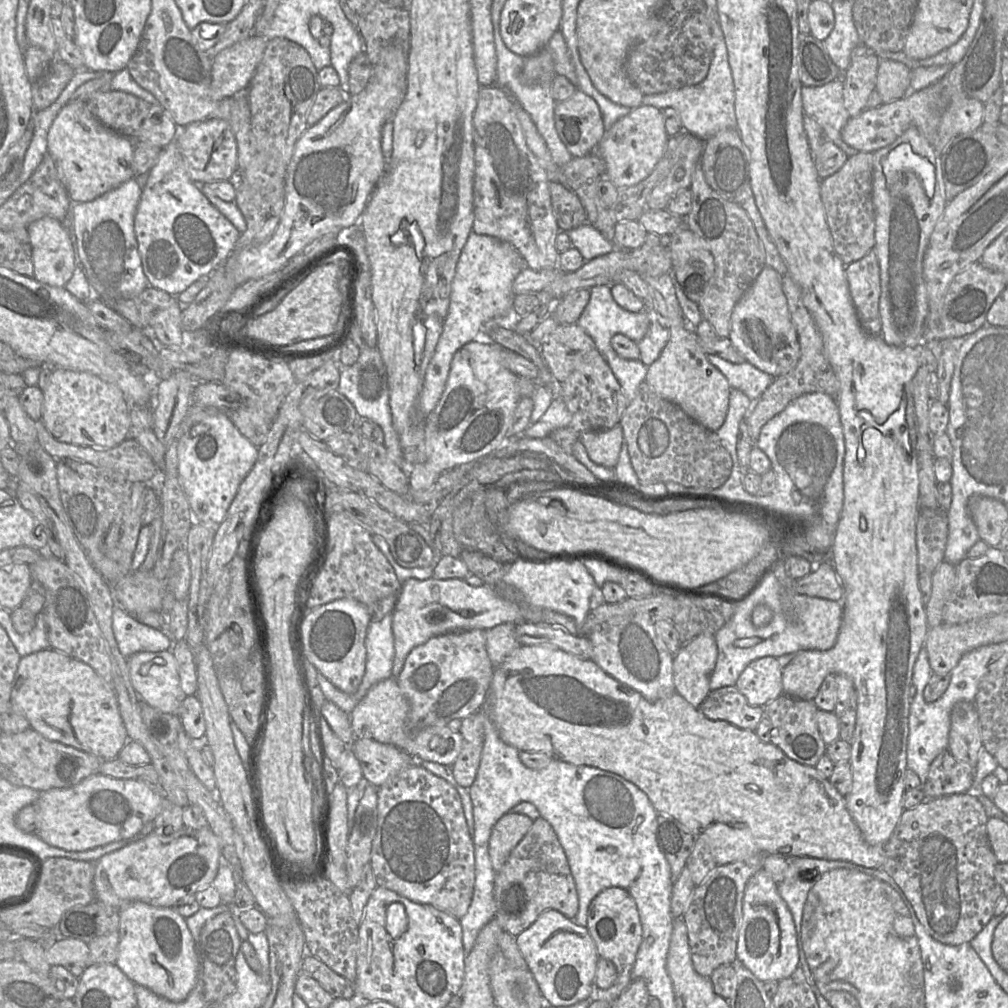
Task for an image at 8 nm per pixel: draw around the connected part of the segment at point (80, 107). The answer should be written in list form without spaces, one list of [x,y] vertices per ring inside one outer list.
[[[68,102],[54,118],[47,135],[47,153],[53,158],[60,181],[73,203],[88,202],[134,178],[135,141],[103,125],[86,102]]]

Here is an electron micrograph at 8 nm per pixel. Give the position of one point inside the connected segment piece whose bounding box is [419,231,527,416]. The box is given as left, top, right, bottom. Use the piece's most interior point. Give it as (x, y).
(481, 295)

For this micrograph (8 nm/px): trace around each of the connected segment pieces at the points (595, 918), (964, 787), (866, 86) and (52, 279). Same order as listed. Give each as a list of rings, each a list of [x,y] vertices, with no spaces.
[[[609,887],[601,891],[591,902],[587,929],[594,940],[600,957],[611,960],[617,969],[614,983],[626,988],[632,982],[631,972],[642,941],[642,925],[633,897],[622,887]]]
[[[945,750],[931,763],[922,790],[926,799],[972,792],[973,776],[974,769],[970,765]]]
[[[875,54],[851,60],[843,74],[843,102],[850,117],[867,108],[870,94],[875,90],[880,58]]]
[[[46,216],[27,227],[32,247],[33,278],[42,284],[53,287],[65,287],[77,267],[75,246],[69,231],[60,221]]]

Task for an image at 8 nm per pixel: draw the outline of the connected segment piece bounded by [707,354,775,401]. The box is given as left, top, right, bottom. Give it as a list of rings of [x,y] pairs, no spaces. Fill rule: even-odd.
[[[707,354],[707,360],[726,377],[731,389],[739,389],[752,401],[757,401],[775,379],[749,362],[732,363],[714,354]]]

